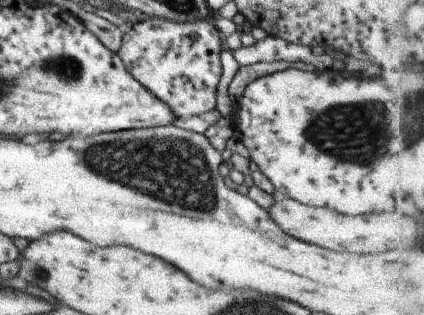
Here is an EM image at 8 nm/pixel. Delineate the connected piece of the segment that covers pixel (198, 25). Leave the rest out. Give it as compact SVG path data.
M150 16L146 20L135 22L124 29L121 45L116 54L120 57L123 67L128 74L135 78L147 91L161 100L174 113L180 116L207 115L214 109L216 86L220 78L220 51L224 41L219 30L208 20L195 18L193 21L174 22Z

